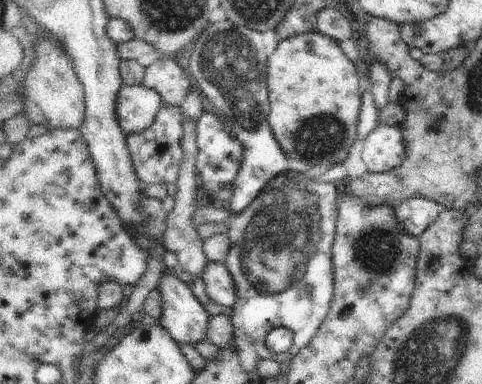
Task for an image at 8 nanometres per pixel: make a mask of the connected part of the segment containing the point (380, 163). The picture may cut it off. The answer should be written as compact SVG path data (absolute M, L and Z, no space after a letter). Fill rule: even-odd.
M379 124L365 139L362 157L372 173L402 167L408 159L408 141L401 126Z

